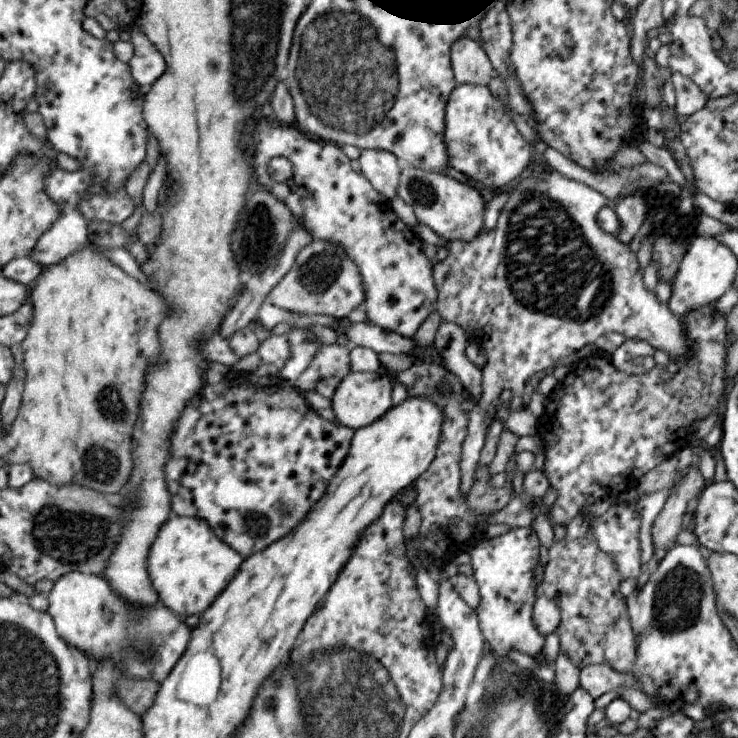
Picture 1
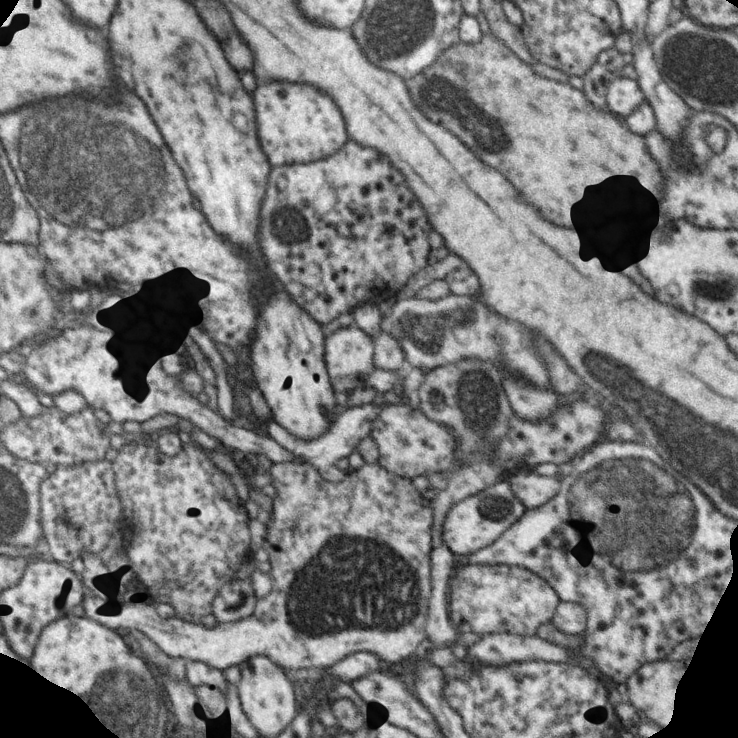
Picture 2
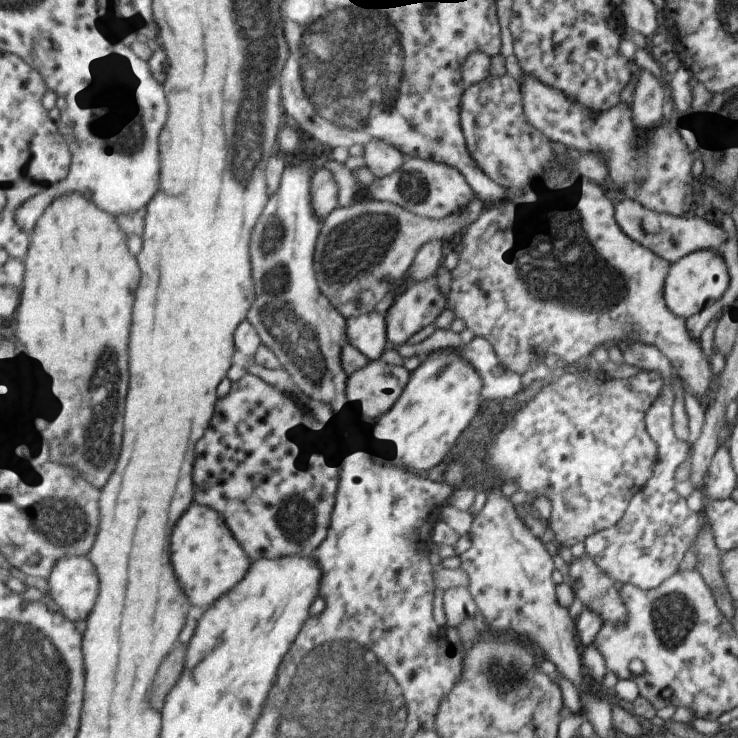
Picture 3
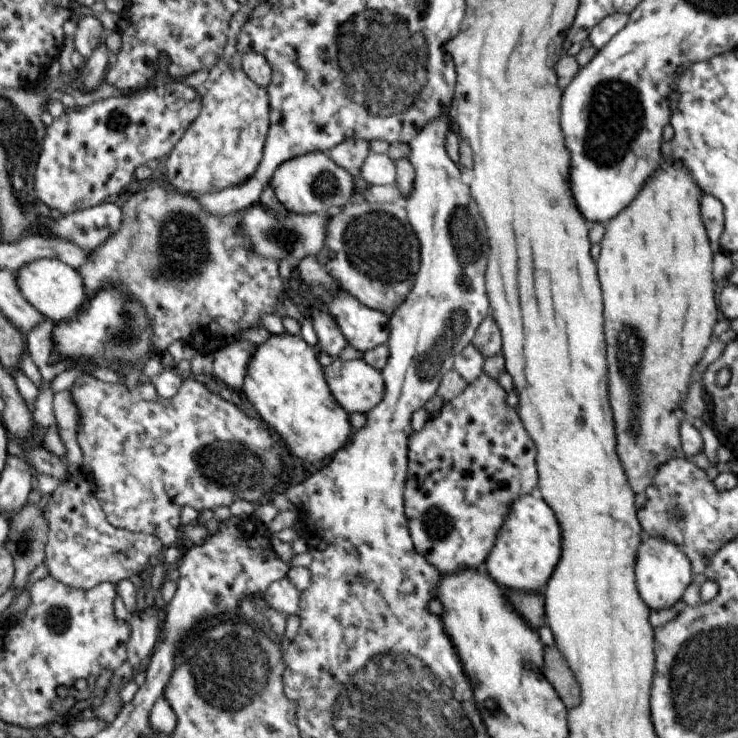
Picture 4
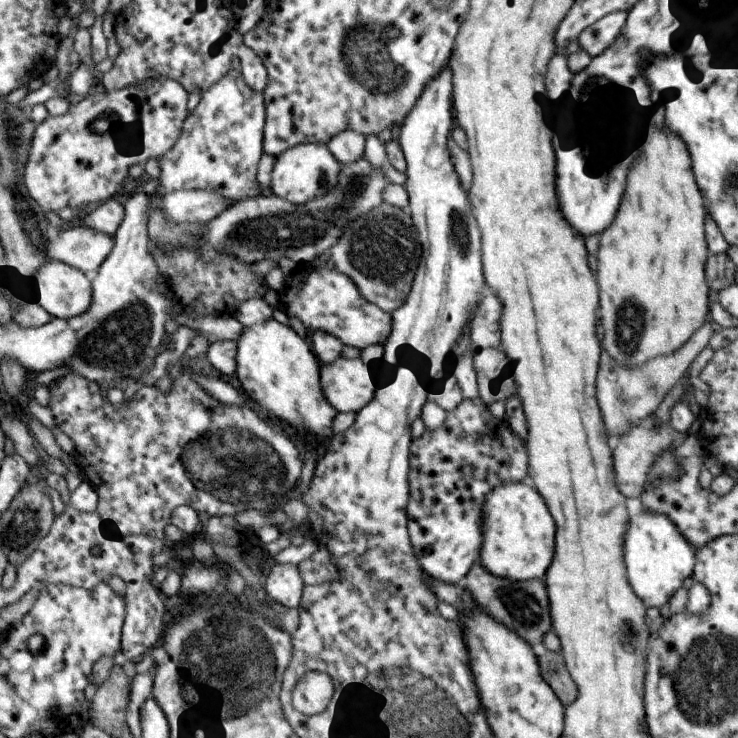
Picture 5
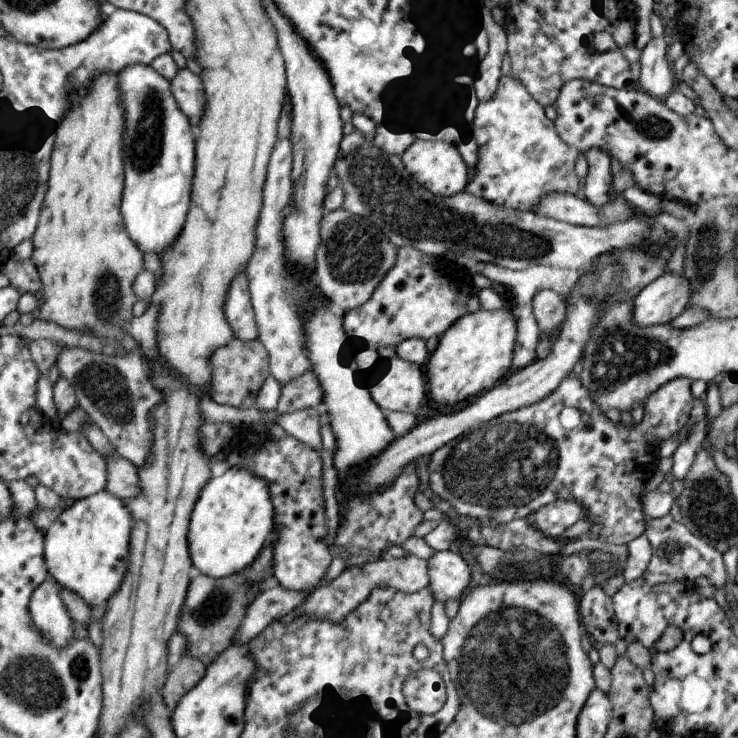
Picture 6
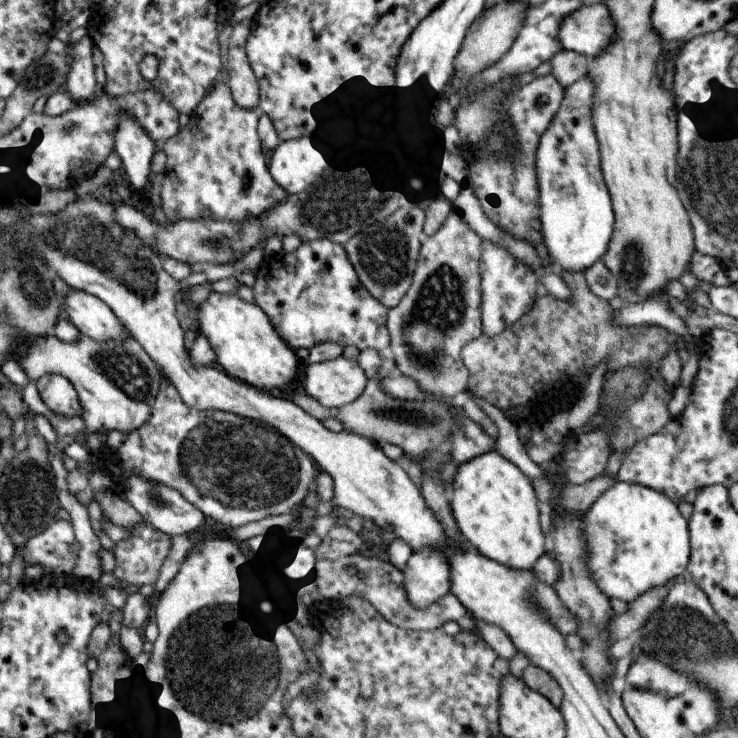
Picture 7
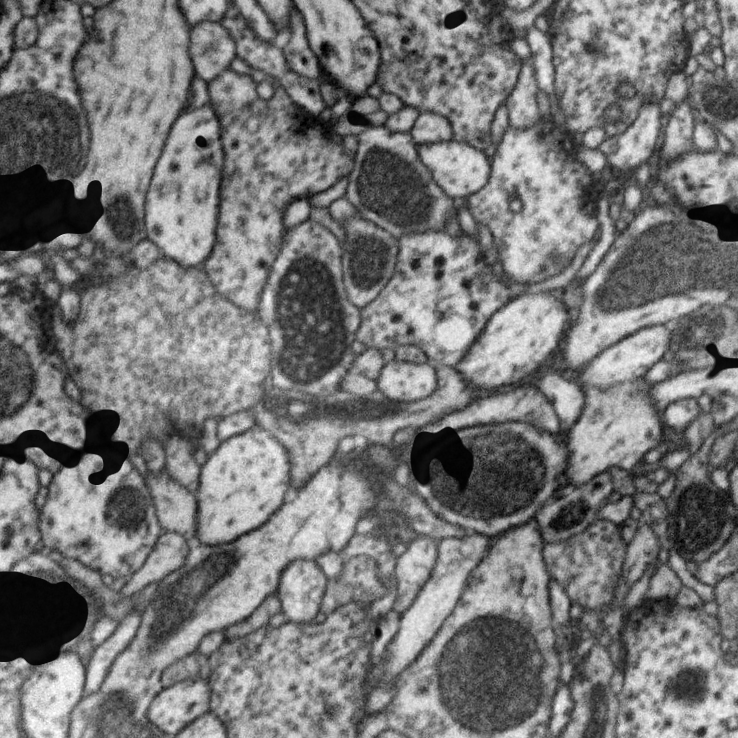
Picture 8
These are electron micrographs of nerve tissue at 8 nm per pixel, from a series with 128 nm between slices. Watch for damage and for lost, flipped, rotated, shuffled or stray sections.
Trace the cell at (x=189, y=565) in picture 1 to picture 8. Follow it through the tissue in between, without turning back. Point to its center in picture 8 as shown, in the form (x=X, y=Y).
(x=244, y=482)

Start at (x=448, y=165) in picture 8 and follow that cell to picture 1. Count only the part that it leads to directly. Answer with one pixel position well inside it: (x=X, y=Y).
(x=454, y=211)

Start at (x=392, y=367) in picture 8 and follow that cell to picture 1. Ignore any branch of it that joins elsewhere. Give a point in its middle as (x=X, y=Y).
(x=360, y=399)

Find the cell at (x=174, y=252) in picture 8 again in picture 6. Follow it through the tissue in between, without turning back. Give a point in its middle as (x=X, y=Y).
(x=159, y=148)

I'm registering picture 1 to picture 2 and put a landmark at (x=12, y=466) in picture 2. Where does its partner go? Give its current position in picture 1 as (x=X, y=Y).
(x=640, y=618)

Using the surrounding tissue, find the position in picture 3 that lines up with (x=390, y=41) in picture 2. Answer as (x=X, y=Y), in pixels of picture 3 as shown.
(x=79, y=526)

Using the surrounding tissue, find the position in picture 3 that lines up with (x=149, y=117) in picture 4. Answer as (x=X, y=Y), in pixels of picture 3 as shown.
(x=588, y=117)

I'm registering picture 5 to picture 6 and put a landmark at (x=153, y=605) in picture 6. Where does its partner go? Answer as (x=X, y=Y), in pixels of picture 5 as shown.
(x=584, y=605)

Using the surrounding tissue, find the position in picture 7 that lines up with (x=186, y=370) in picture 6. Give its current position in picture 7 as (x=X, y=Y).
(x=551, y=370)

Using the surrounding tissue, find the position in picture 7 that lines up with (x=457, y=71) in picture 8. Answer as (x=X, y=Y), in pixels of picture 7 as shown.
(x=307, y=64)

